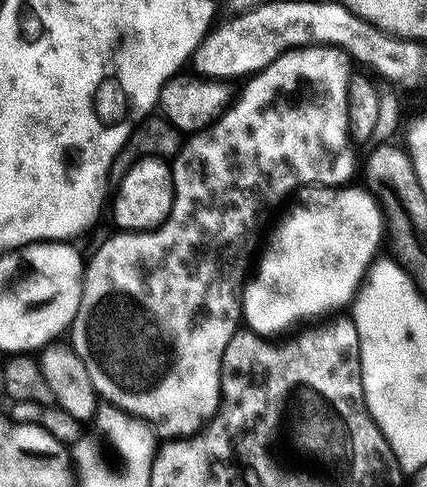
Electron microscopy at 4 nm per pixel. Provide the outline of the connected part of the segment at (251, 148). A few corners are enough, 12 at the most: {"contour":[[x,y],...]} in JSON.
{"contour":[[292,48],[88,257],[67,343],[166,441],[221,406],[269,211],[359,172],[349,55]]}

